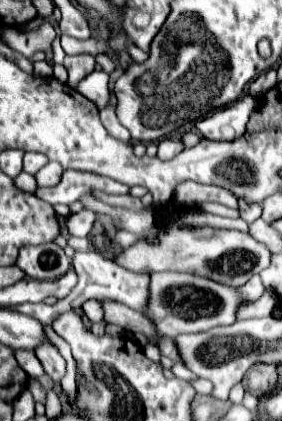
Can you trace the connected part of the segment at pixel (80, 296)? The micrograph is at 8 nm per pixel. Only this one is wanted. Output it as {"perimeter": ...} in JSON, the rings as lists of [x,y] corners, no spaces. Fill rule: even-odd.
{"perimeter":[[[75,250],[75,256],[72,259],[72,266],[75,272],[79,274],[79,282],[75,286],[75,290],[71,290],[69,296],[65,296],[63,300],[59,300],[57,304],[51,306],[51,312],[49,312],[49,304],[21,304],[17,308],[17,312],[23,312],[31,318],[37,318],[41,324],[51,324],[59,314],[63,312],[69,312],[69,310],[77,310],[81,308],[81,304],[85,300],[103,300],[103,298],[115,298],[117,302],[123,302],[127,306],[131,306],[133,310],[139,310],[143,312],[145,308],[145,302],[147,302],[147,280],[149,276],[143,276],[143,274],[131,274],[129,270],[123,270],[119,266],[115,266],[115,262],[107,256],[103,256],[101,252],[97,250],[89,250],[89,252],[81,252],[81,250]]]}

